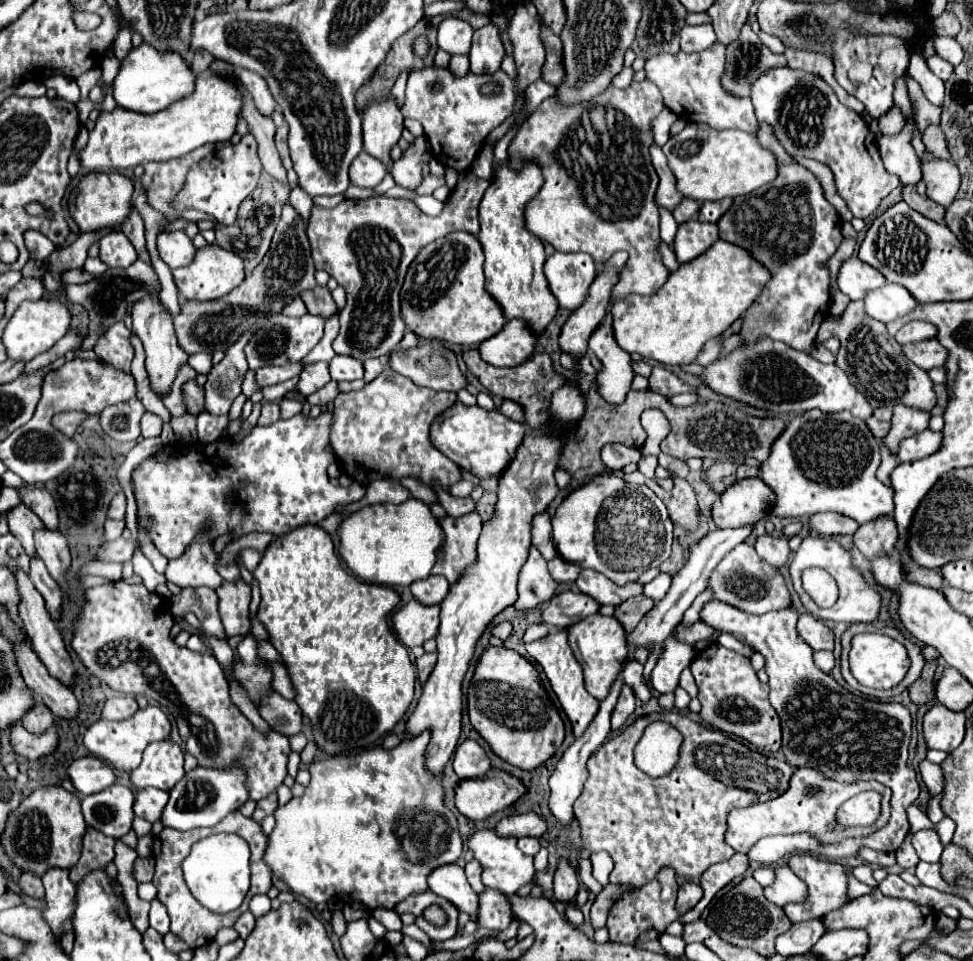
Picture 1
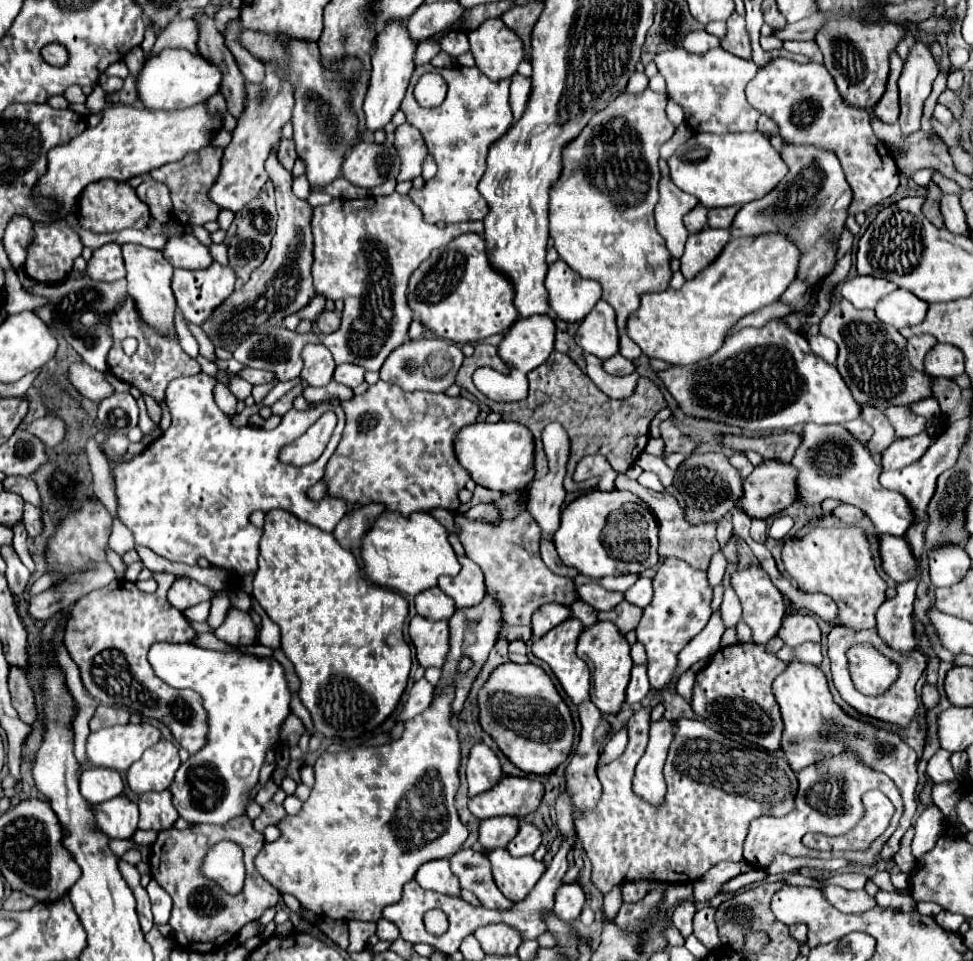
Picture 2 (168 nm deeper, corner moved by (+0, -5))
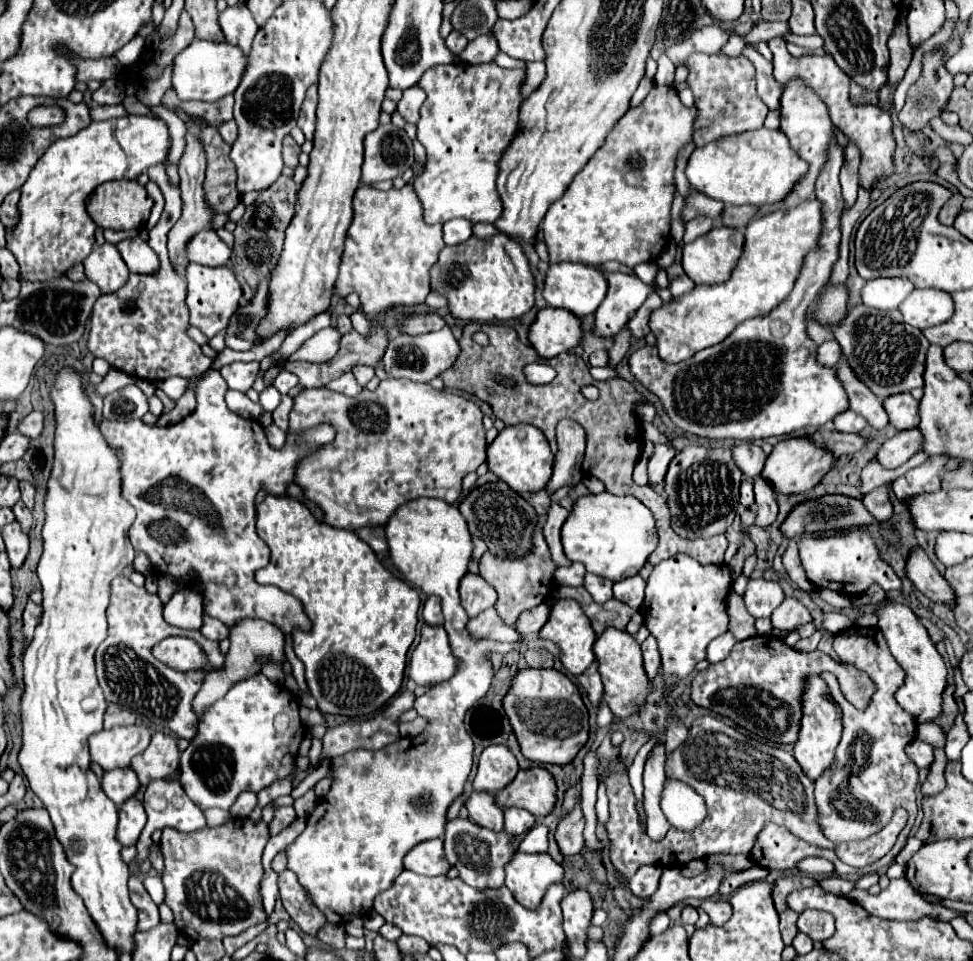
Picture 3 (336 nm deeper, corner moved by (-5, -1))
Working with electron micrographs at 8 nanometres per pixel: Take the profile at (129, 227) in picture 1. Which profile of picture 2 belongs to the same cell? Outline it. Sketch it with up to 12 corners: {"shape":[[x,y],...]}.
{"shape":[[123,245],[127,293],[141,321],[177,339],[173,265]]}

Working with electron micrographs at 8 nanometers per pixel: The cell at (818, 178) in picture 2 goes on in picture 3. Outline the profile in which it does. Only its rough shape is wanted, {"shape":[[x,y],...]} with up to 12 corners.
{"shape":[[790,79],[780,129],[810,171],[776,205],[790,209],[814,193],[834,137],[822,99],[802,79]]}

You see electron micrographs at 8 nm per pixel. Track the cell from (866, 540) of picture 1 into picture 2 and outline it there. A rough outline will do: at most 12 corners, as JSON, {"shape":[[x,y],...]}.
{"shape":[[879,535],[883,571],[913,577],[915,559],[903,537]]}

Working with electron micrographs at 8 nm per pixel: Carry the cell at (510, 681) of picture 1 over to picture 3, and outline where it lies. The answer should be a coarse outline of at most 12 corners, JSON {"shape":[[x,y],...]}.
{"shape":[[556,669],[518,671],[504,709],[524,757],[568,765],[588,709]]}

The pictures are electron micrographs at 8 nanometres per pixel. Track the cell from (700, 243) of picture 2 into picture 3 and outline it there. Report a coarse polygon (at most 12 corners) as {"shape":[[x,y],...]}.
{"shape":[[714,227],[684,245],[682,265],[696,285],[730,279],[744,233]]}

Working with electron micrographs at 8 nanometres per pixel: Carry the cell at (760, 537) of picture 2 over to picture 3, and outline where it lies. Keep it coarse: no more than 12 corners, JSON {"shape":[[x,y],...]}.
{"shape":[[756,475],[756,525],[766,527],[778,513],[776,493]]}

